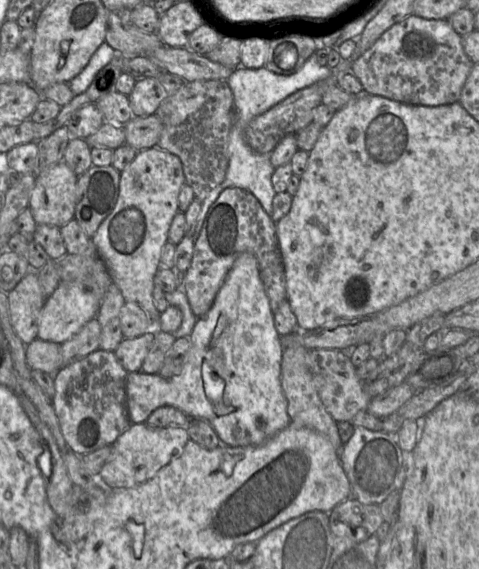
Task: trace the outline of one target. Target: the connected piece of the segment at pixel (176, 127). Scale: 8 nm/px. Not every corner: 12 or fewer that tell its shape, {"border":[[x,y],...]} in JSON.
{"border":[[187,82],[156,111],[156,146],[201,202],[225,179],[234,97]]}

